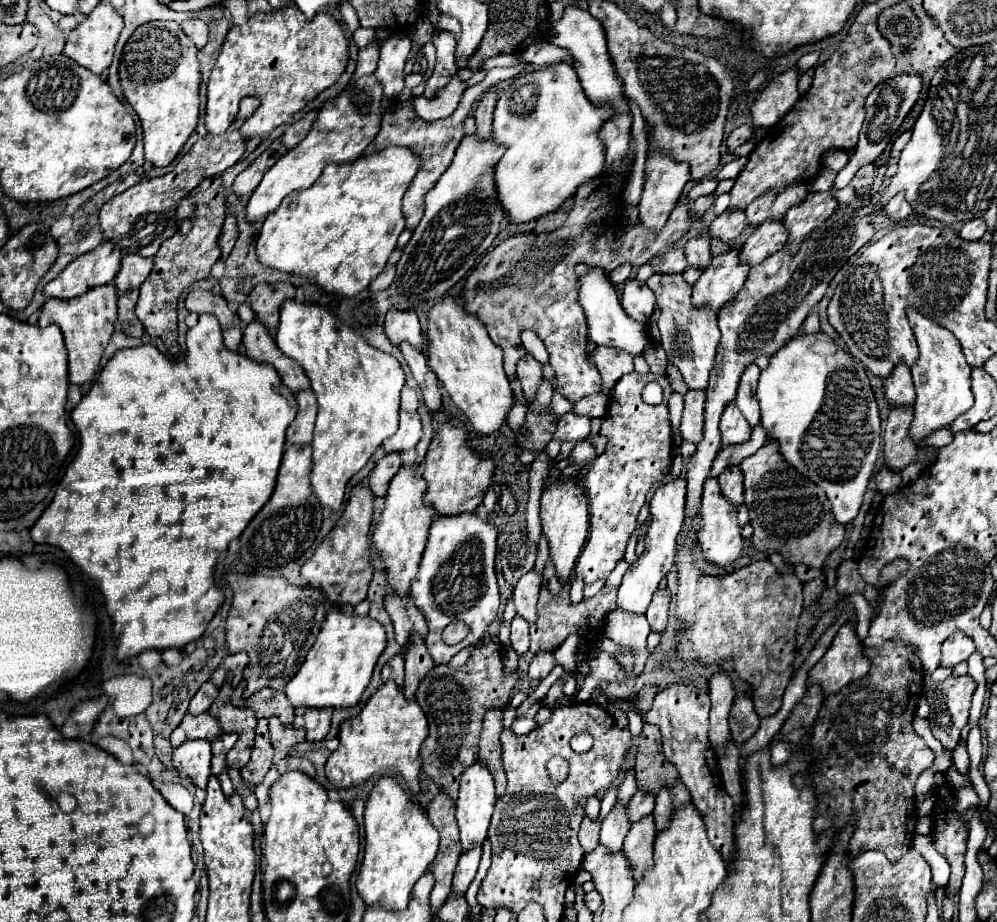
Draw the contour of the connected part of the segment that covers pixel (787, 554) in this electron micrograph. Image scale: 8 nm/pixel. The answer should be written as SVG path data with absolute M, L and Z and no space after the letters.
M768 440L756 454L742 460L740 470L744 476L746 504L754 506L752 542L756 550L778 552L790 564L822 568L830 552L844 540L844 526L832 516L830 502L822 488L790 468L782 460L774 440Z

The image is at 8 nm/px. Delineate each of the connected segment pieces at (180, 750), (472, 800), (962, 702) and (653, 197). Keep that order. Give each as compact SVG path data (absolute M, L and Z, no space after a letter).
M188 740L186 744L178 746L172 756L174 768L202 790L206 790L210 778L210 760L210 742L206 740Z
M476 762L462 774L460 794L456 800L456 818L460 828L462 852L468 852L476 842L486 840L494 804L494 780L488 768Z
M950 676L926 694L930 704L930 730L944 748L956 748L960 732L968 722L974 688L976 682L972 678Z
M648 154L646 172L644 172L644 192L642 192L642 198L638 204L640 224L644 224L652 232L660 232L666 226L668 216L674 210L674 206L684 190L684 184L688 180L690 180L690 172L688 172L686 162L674 162L662 154Z

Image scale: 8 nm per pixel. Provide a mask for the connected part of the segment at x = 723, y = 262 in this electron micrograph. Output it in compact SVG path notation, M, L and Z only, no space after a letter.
M734 246L728 254L714 256L712 264L702 272L692 288L692 304L696 308L710 308L718 314L742 290L748 270L738 264L738 250Z

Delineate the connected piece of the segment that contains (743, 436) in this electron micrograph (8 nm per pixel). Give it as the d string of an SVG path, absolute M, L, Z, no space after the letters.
M730 402L722 414L720 432L722 432L722 446L742 444L742 442L750 440L752 428L748 426L746 418L742 416L742 412L738 410L738 406L734 402Z

